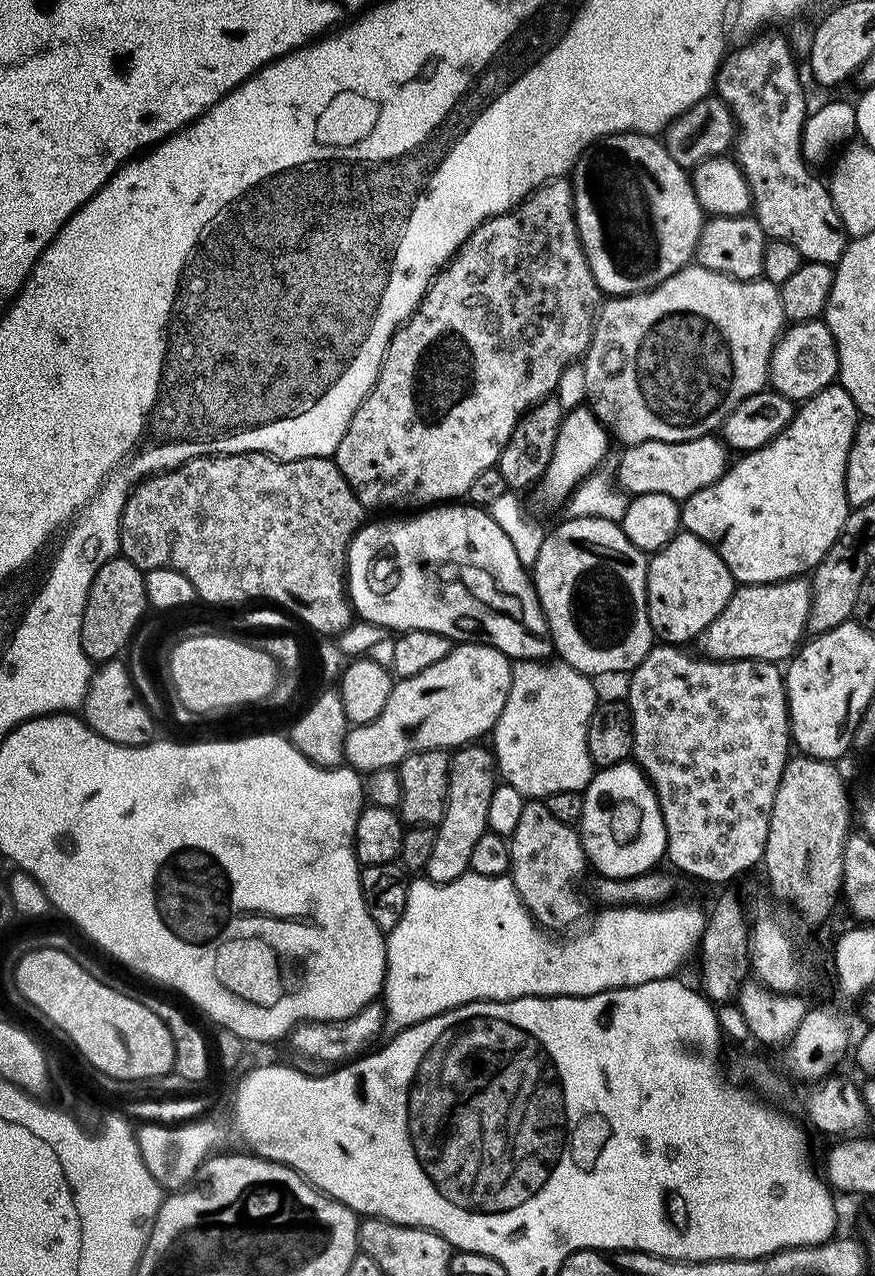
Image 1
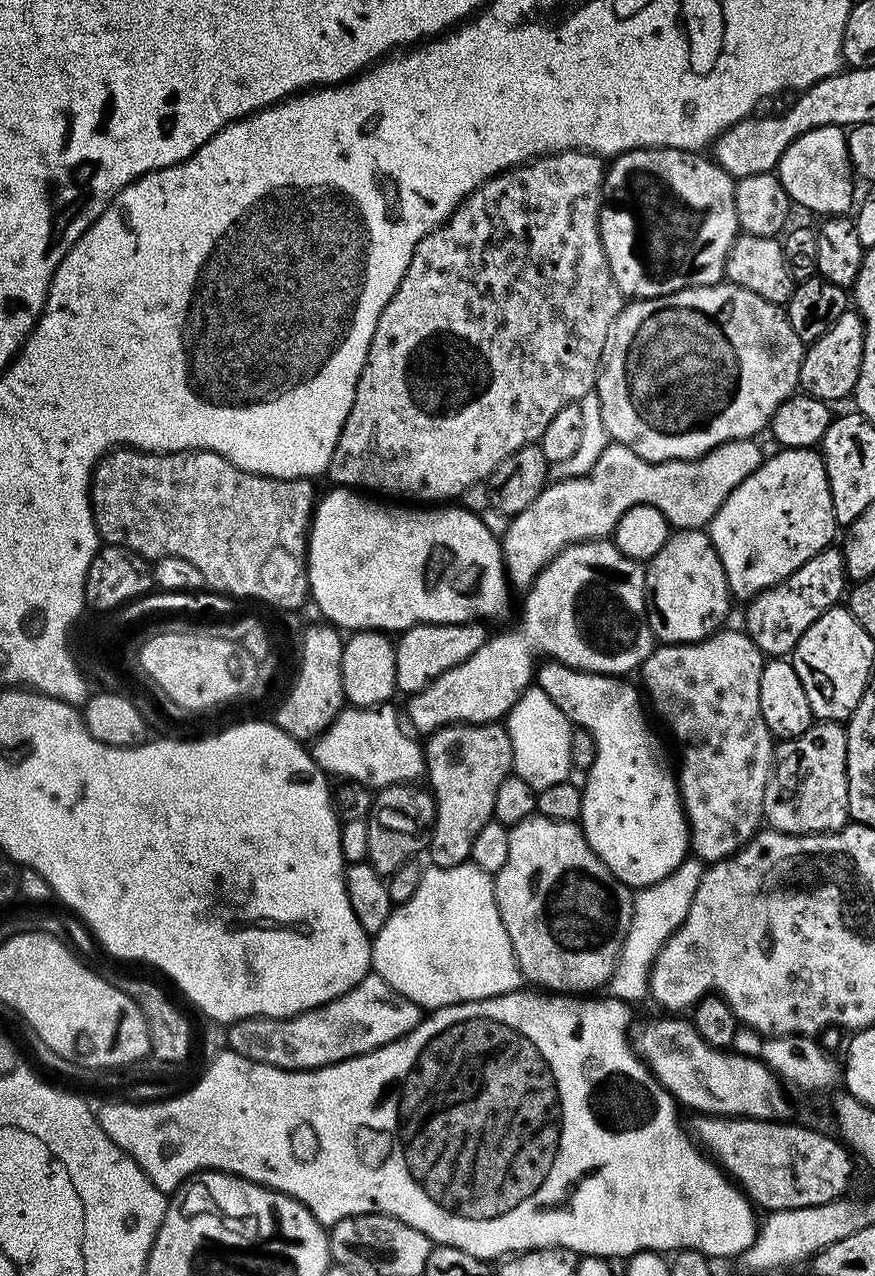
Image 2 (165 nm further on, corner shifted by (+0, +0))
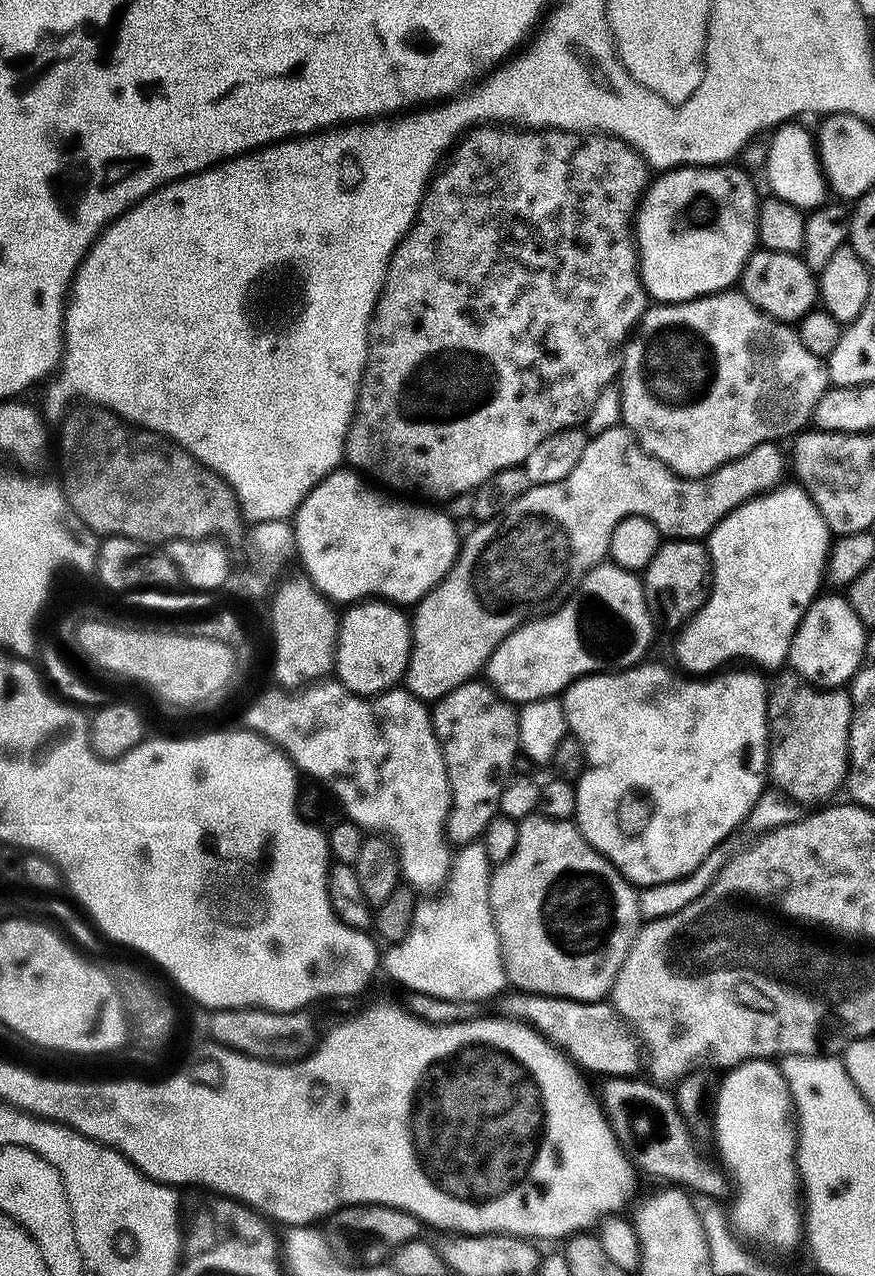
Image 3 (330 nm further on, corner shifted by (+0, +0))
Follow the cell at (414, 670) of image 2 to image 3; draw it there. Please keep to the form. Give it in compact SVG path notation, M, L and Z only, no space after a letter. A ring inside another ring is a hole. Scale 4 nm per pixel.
M615 426L593 435L588 441L586 450L582 450L582 458L578 458L578 466L574 466L574 470L570 470L570 474L566 474L566 478L562 478L558 482L530 486L526 490L526 494L522 494L522 498L518 498L518 502L511 504L505 512L501 512L493 520L477 523L475 525L477 528L469 536L465 535L463 537L460 550L456 554L456 561L452 563L450 571L444 575L442 582L438 582L438 586L431 588L414 605L413 612L416 613L411 613L410 616L410 623L412 625L412 649L410 650L408 665L404 671L403 687L407 688L408 692L414 694L419 700L435 702L441 700L446 694L450 694L450 690L462 686L468 680L479 677L485 671L488 660L494 654L494 650L511 632L518 630L530 620L536 620L539 616L547 616L549 612L555 612L575 592L576 588L582 582L584 575L591 568L596 568L602 563L605 557L608 556L610 534L614 534L614 526L618 526L618 522L622 522L622 518L626 518L627 516L647 516L650 522L654 522L654 526L660 531L661 537L664 538L700 540L701 538L707 537L708 533L714 530L714 526L718 526L718 522L722 522L722 518L726 518L728 512L733 512L738 506L742 506L748 500L753 500L756 496L763 496L765 492L771 492L773 488L777 487L785 479L786 452L785 449L783 452L780 447L781 445L776 442L759 444L758 446L754 446L754 450L750 450L746 455L738 457L737 460L726 462L721 468L714 470L708 476L699 480L690 480L677 476L661 460L650 455L636 441L635 436L623 426Z

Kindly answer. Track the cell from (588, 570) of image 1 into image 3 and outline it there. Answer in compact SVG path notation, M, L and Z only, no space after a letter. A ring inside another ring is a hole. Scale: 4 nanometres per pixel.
M602 562L584 575L575 592L555 612L528 621L498 645L486 665L486 680L497 694L516 706L556 698L582 676L623 670L641 663L652 644L652 628L654 621L648 612L641 577L617 564Z

